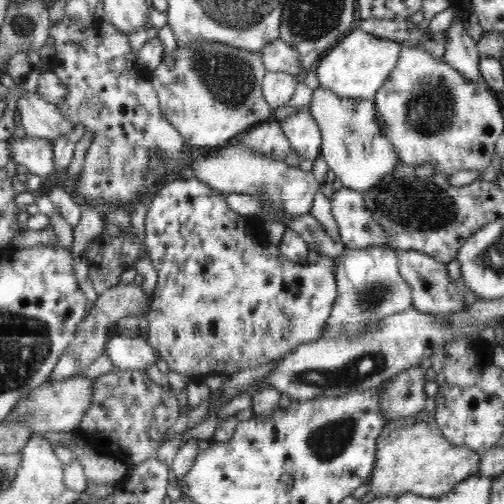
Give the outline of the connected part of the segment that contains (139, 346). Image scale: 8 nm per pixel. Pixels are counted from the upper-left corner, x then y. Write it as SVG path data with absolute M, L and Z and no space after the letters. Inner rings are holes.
M115 332L106 341L104 353L110 358L116 369L148 370L158 362L158 351L144 340L144 336L122 336Z

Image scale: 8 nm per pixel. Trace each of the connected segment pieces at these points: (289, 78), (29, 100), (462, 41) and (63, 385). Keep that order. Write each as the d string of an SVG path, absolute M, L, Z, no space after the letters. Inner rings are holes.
M267 71L261 82L264 99L276 110L292 99L299 82L300 79L287 72Z
M23 90L20 97L16 110L27 136L53 141L59 136L68 136L74 130L74 123L37 92Z
M456 12L459 16L458 21L445 31L447 32L446 52L443 60L454 70L460 72L464 78L468 78L470 82L479 82L482 75L478 62L482 56L476 49L475 41L466 34L467 25L460 14L461 12Z
M78 375L60 382L44 382L32 388L26 398L18 400L18 404L12 408L12 412L2 420L2 423L28 421L33 436L42 436L52 431L74 431L80 426L82 416L92 406L92 396L94 396L94 379L86 376Z

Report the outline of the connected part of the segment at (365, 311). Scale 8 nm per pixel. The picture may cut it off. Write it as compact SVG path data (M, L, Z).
M384 248L347 249L335 259L337 298L323 336L360 336L378 330L380 322L413 306L412 288L400 276L396 251Z

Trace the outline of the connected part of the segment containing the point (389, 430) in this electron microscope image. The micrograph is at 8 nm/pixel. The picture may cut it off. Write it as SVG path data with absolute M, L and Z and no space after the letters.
M426 410L384 424L377 441L377 462L371 480L366 484L375 497L416 493L424 497L442 497L464 480L479 474L481 452L458 447L442 434L435 416Z

